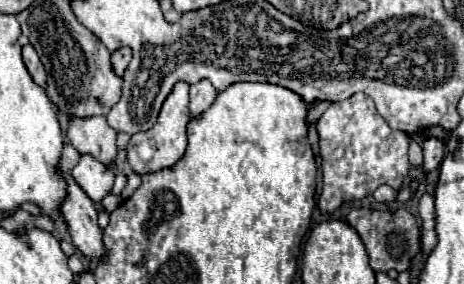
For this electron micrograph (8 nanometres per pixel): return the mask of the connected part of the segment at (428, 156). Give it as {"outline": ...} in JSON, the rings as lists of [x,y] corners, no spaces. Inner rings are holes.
{"outline":[[[426,138],[424,148],[424,170],[436,170],[444,158],[444,140],[442,138]]]}

